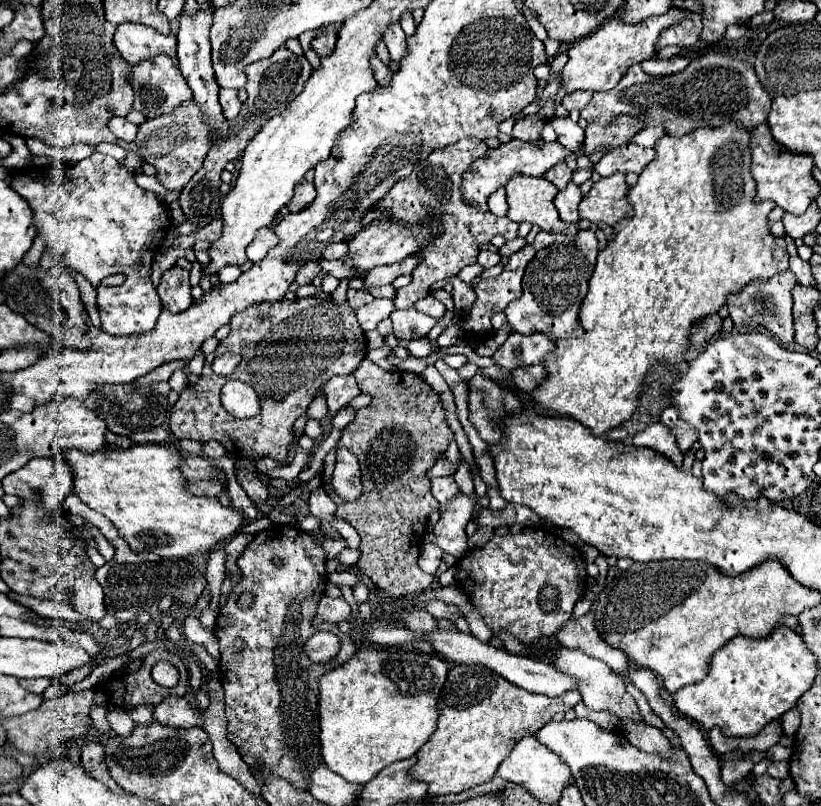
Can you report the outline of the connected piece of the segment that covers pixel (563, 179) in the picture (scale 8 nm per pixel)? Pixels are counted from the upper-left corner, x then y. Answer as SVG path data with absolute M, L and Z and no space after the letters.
M563 162L563 164L559 164L559 166L555 166L555 170L553 170L553 172L547 172L547 174L545 174L545 178L547 178L549 182L553 182L559 190L563 190L563 188L569 184L571 176L573 176L573 172L567 168L567 164L565 164L565 162Z

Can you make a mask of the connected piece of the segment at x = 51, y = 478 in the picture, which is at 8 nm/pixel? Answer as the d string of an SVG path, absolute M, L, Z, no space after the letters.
M31 458L19 472L7 474L1 488L29 500L43 500L43 506L57 510L73 490L71 468L63 458Z

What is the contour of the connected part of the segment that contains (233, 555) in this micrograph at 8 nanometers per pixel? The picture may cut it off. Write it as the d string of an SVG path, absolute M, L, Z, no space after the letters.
M235 534L227 546L225 546L225 552L227 552L227 572L233 576L233 584L239 580L239 568L235 566L235 560L239 558L239 554L245 550L245 546L251 542L251 536L249 534Z

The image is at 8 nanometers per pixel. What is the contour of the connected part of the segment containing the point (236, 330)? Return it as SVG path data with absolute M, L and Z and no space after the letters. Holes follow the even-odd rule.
M343 278L339 282L337 290L331 294L319 292L319 294L309 296L309 298L297 298L297 300L283 298L279 302L259 302L259 304L251 304L243 312L235 314L229 322L229 326L231 326L229 336L219 342L219 346L213 354L205 356L205 366L203 366L199 380L195 384L189 384L179 394L179 400L171 408L169 430L173 432L173 436L177 440L183 440L183 438L199 440L201 444L215 438L225 446L225 450L233 458L259 460L259 458L269 456L269 458L285 464L287 462L287 448L289 448L289 442L293 440L293 422L307 412L309 404L315 400L317 392L325 386L327 380L331 380L333 376L339 376L339 374L353 374L357 370L357 366L367 356L365 332L361 330L353 308L347 304L349 280L351 278ZM225 352L241 354L241 362L237 364L233 374L219 376L211 370L211 362L215 360L215 356L221 356ZM233 378L251 384L261 394L259 416L249 418L249 420L237 420L221 406L221 398L219 398L221 388L227 380L233 380Z

